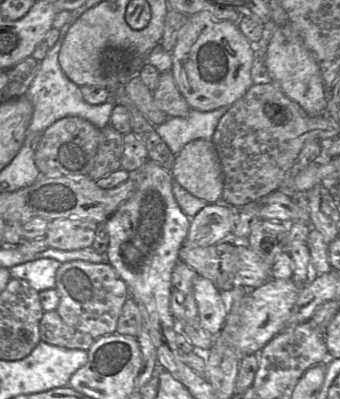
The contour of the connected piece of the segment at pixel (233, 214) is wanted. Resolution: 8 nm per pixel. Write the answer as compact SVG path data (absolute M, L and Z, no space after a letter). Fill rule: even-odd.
M223 202L207 204L191 219L185 244L208 247L227 240L232 236L237 218L237 208Z

